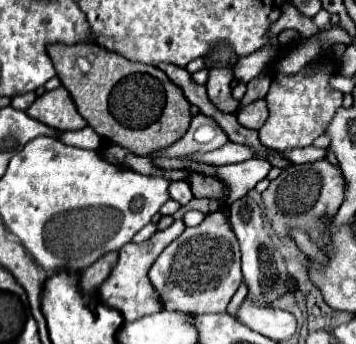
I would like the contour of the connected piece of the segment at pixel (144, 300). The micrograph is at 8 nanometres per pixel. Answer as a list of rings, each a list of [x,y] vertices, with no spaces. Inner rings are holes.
[[[175,220],[169,228],[155,232],[147,242],[143,242],[143,244],[133,244],[133,242],[129,242],[127,246],[123,246],[123,248],[119,250],[119,262],[117,262],[117,266],[113,268],[113,272],[109,274],[109,278],[99,286],[97,298],[99,298],[105,306],[115,308],[117,312],[121,312],[123,318],[125,318],[125,322],[133,322],[133,320],[137,320],[137,318],[141,318],[141,316],[159,312],[159,310],[161,310],[161,302],[159,302],[157,294],[155,294],[155,290],[153,290],[153,286],[151,286],[149,278],[147,278],[147,270],[149,270],[149,266],[157,260],[157,256],[163,252],[163,248],[169,246],[183,230],[185,230],[183,220]]]

